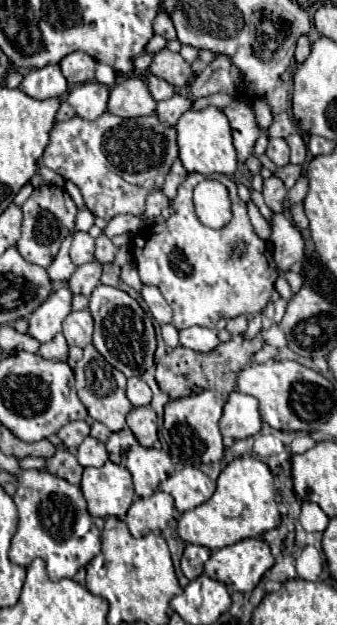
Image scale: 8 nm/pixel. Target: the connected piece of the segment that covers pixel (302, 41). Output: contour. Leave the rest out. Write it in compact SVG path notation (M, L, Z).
M301 35L299 41L297 41L297 49L295 49L295 59L297 59L297 63L303 63L303 59L307 59L309 47L311 47L311 43L309 43L307 35Z

